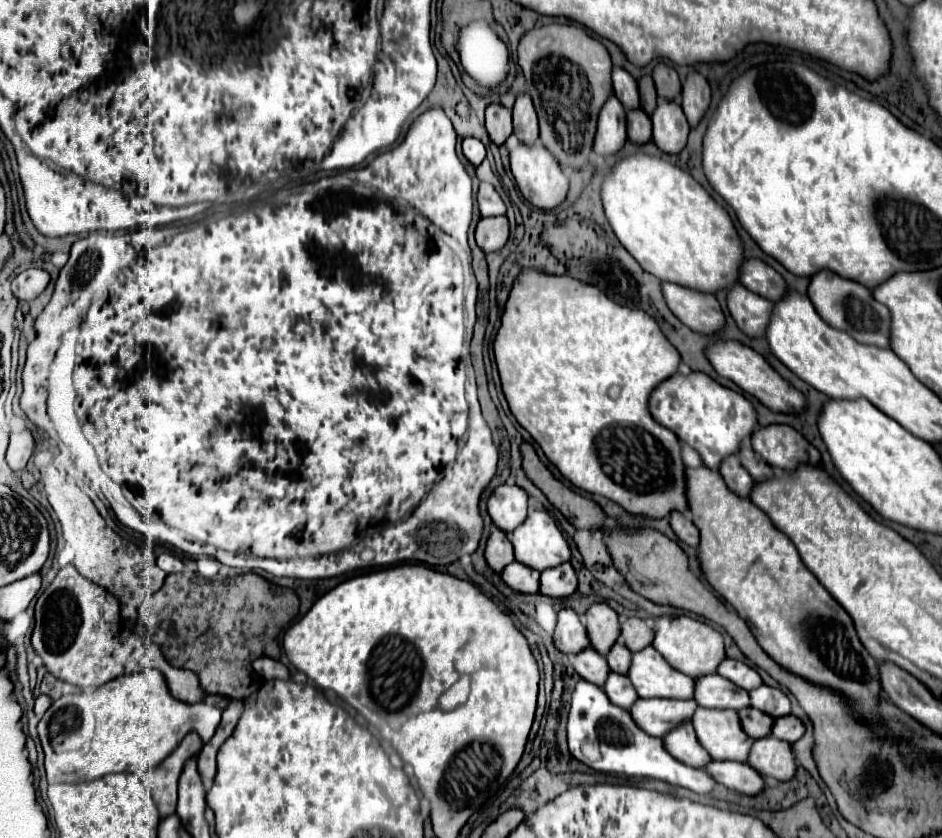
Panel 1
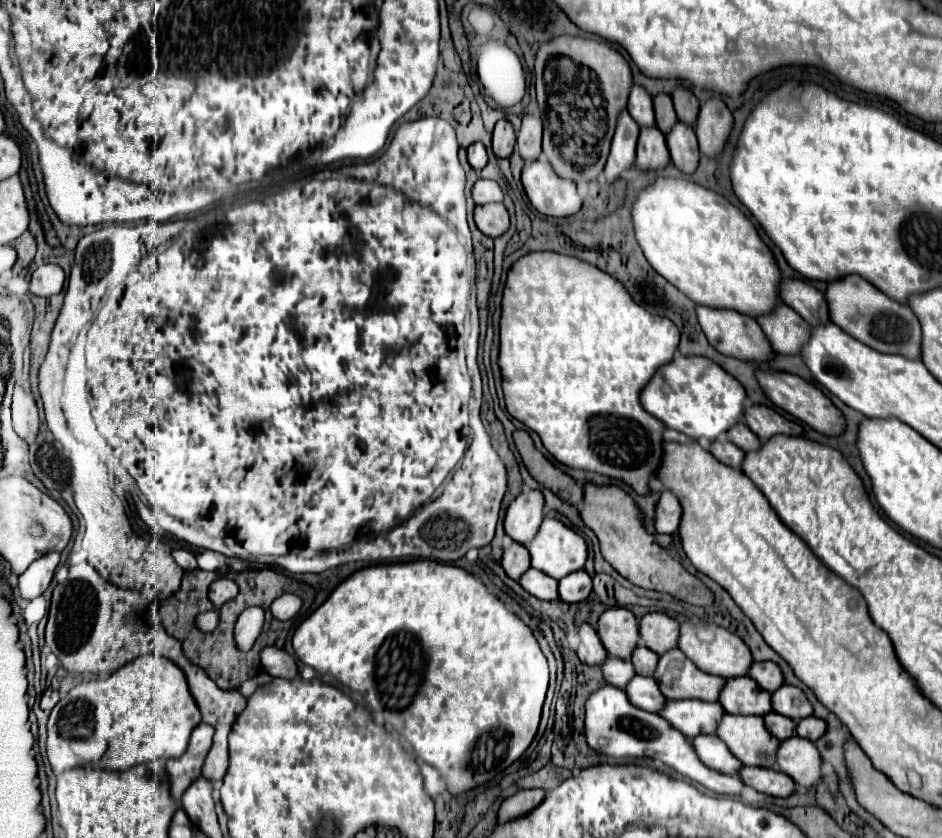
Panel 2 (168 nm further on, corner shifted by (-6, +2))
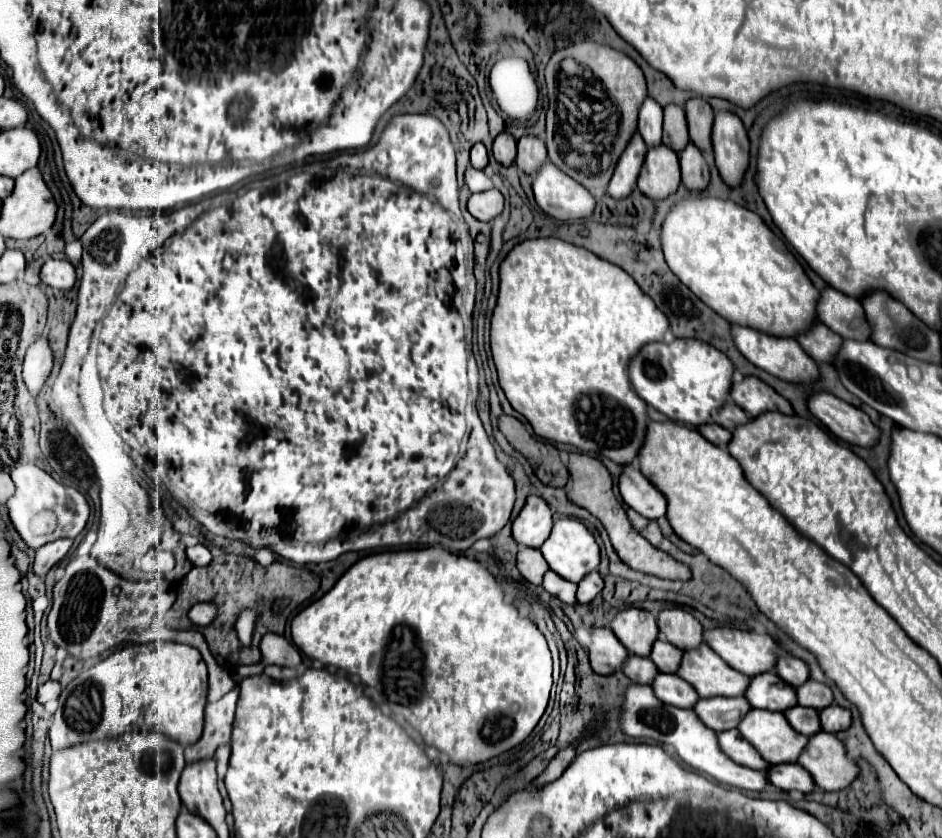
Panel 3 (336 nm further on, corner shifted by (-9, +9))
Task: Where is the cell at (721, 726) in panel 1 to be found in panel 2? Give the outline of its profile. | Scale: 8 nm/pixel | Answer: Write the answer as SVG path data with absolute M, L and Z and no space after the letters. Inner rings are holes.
M724 714L716 728L716 736L744 766L778 768L776 746L780 740L764 730L762 716Z

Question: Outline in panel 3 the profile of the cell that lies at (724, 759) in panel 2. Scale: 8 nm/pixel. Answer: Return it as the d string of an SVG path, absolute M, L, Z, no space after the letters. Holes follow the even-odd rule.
M729 729L729 731L719 733L719 745L721 745L723 753L727 753L739 765L745 765L751 769L763 769L763 771L767 771L771 767L771 763L763 761L759 751L741 737L739 729Z

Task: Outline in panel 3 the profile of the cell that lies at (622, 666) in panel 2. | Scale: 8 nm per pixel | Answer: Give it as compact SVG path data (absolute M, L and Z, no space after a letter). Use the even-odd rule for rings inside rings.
M629 655L627 663L623 665L623 673L633 681L633 683L641 683L641 685L649 685L659 669L655 669L655 663L649 657L637 657L637 655Z

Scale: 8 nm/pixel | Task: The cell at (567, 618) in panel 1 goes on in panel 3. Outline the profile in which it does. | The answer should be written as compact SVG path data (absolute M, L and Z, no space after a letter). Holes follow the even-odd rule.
M593 629L593 645L589 647L589 659L595 673L611 675L613 671L619 671L623 667L627 657L627 647L623 647L623 643L615 637L611 629Z

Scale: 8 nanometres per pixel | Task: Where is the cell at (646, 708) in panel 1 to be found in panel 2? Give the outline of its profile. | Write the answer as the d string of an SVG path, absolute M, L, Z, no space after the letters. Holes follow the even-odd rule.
M666 700L658 714L686 738L694 738L700 732L714 734L716 718L724 714L724 708L718 702L704 700Z

